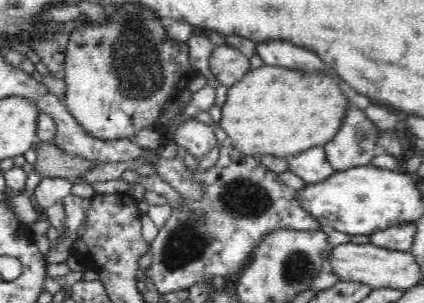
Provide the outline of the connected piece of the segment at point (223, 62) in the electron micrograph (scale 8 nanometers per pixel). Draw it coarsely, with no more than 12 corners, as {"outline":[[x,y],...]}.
{"outline":[[229,45],[216,47],[209,68],[231,88],[250,59]]}

